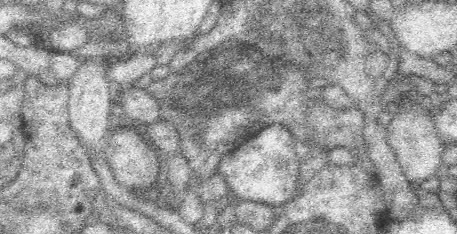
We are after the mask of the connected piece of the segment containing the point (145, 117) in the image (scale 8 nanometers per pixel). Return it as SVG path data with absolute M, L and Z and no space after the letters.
M130 89L124 93L122 99L124 115L140 121L140 123L154 123L160 120L160 105L146 89Z

